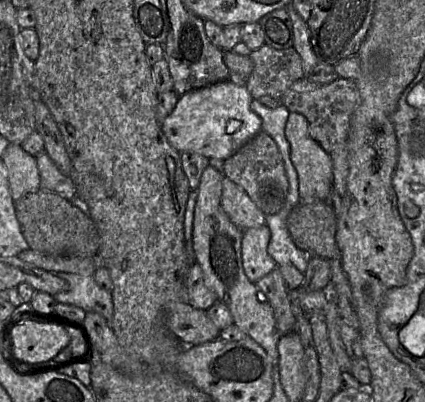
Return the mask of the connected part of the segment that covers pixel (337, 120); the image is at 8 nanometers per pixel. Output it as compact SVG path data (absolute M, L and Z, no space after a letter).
M341 77L329 84L316 84L301 78L289 87L282 102L290 112L297 112L306 118L310 136L332 160L333 189L343 197L349 175L347 139L350 119L360 103L360 94L356 83Z

